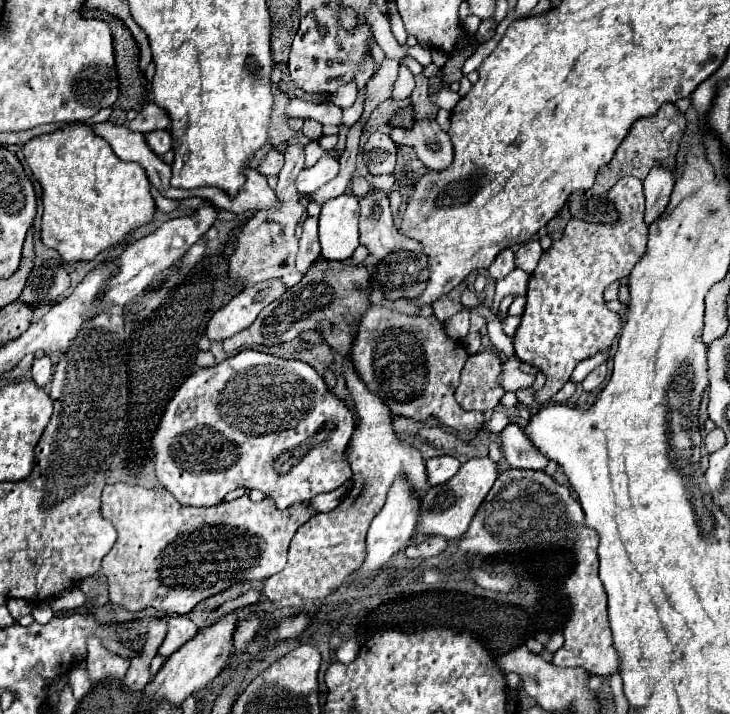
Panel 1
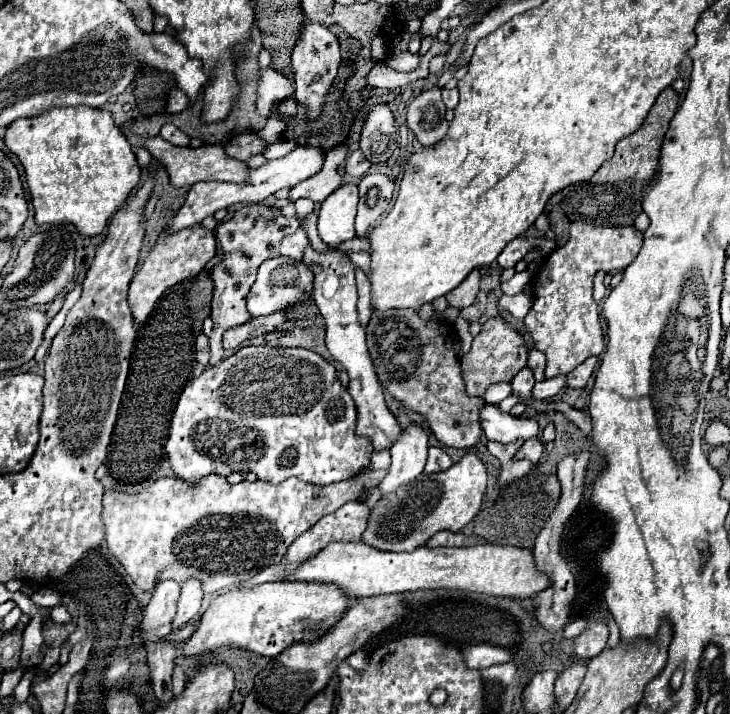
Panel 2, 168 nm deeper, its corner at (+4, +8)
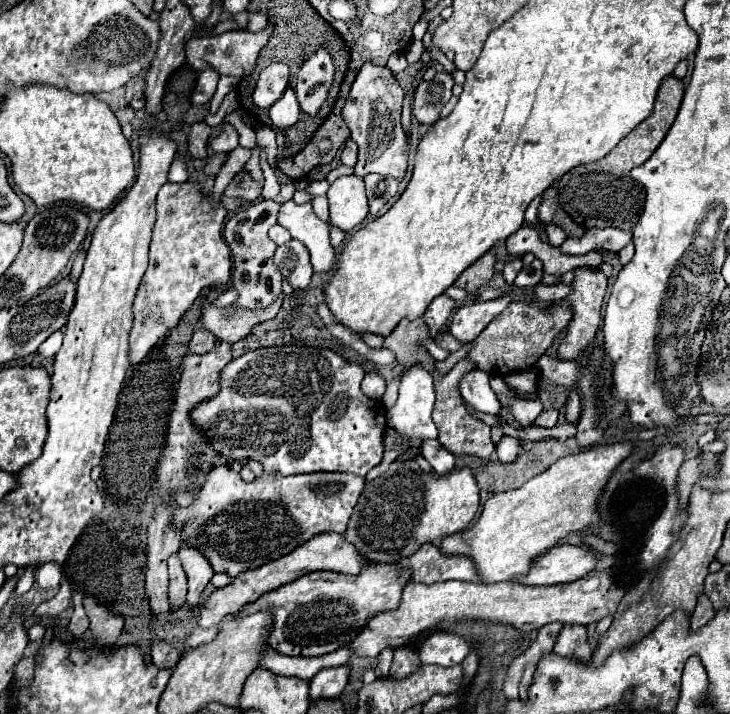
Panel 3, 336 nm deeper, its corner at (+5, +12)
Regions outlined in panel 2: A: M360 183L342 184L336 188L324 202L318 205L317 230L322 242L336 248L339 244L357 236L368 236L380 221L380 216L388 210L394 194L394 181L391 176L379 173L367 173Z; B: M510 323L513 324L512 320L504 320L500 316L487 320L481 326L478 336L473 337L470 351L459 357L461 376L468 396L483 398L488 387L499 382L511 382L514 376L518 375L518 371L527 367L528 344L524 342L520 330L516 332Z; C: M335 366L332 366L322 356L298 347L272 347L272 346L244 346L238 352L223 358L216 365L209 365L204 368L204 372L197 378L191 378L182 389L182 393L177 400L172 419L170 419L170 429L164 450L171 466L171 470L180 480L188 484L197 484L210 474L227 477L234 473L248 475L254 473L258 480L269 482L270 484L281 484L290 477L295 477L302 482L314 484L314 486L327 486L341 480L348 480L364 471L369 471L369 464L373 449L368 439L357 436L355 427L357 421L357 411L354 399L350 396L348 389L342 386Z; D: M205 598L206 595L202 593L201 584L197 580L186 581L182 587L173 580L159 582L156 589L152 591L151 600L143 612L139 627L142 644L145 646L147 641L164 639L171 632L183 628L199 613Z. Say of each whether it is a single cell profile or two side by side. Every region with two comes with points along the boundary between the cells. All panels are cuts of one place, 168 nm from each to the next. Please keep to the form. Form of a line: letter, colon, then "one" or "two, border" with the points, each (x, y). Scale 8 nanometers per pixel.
A: two, border (358, 185), (358, 200), (354, 216), (355, 235)
B: one
C: one
D: two, border (181, 587), (171, 621), (171, 628), (173, 630)

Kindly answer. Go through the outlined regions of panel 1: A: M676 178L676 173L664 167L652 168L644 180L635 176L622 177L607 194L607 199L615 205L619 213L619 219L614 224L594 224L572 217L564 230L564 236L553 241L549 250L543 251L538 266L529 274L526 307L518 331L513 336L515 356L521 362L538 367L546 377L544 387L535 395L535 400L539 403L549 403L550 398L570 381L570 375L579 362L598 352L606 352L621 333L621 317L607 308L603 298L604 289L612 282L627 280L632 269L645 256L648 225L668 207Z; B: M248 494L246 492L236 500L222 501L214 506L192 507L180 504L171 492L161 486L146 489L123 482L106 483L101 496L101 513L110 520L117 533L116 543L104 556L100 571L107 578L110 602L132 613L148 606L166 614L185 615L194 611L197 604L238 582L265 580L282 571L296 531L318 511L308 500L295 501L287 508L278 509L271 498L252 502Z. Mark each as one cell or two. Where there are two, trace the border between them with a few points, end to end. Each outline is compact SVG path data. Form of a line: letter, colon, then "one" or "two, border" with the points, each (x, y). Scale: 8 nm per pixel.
A: two, border (643, 180), (644, 208), (642, 218), (647, 225)
B: one

